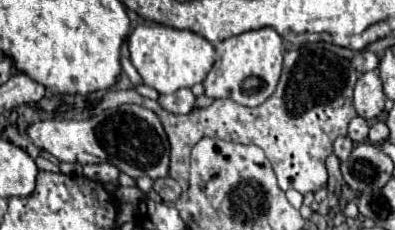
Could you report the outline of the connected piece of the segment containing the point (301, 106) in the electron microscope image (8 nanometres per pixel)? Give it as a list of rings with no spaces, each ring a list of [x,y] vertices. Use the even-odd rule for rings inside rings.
[[[307,43],[295,51],[285,53],[283,75],[275,93],[255,109],[239,105],[231,99],[215,99],[205,109],[193,109],[187,115],[171,115],[163,111],[157,101],[141,97],[135,89],[127,89],[105,93],[95,109],[89,111],[89,115],[99,113],[101,109],[119,107],[123,103],[135,103],[155,111],[171,143],[169,177],[179,181],[183,189],[187,189],[189,181],[189,157],[193,145],[201,137],[215,137],[223,141],[261,147],[265,151],[265,157],[273,165],[279,187],[283,191],[297,189],[305,195],[309,191],[315,193],[327,185],[325,159],[333,153],[335,137],[347,135],[347,125],[357,115],[355,109],[351,109],[351,93],[355,81],[357,71],[353,69],[349,59],[339,57],[317,43]]]

